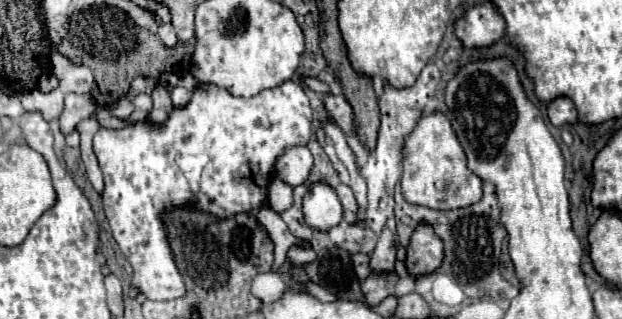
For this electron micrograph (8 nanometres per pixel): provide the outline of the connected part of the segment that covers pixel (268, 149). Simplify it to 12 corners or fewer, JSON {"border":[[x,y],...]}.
{"border":[[198,85],[166,127],[100,129],[104,211],[146,299],[184,295],[162,213],[268,201],[312,109]]}

